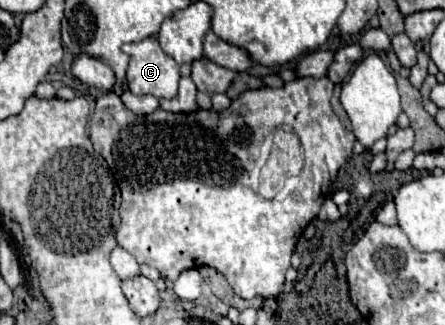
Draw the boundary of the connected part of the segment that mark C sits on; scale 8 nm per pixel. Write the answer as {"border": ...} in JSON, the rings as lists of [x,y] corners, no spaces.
{"border":[[[156,36],[144,38],[128,48],[130,64],[126,70],[128,88],[134,94],[152,94],[156,98],[174,98],[178,94],[178,64],[166,56]]]}

